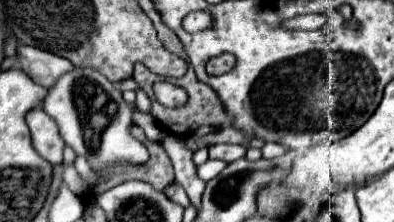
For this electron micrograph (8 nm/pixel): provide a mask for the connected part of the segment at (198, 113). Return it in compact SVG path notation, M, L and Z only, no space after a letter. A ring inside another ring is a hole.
M191 66L187 74L183 78L173 80L173 84L187 90L187 96L189 96L187 108L163 108L163 104L151 102L153 118L161 122L165 130L173 134L191 134L193 130L205 124L213 124L213 126L229 124L231 116L227 114L219 96L215 94L213 88L197 80Z

